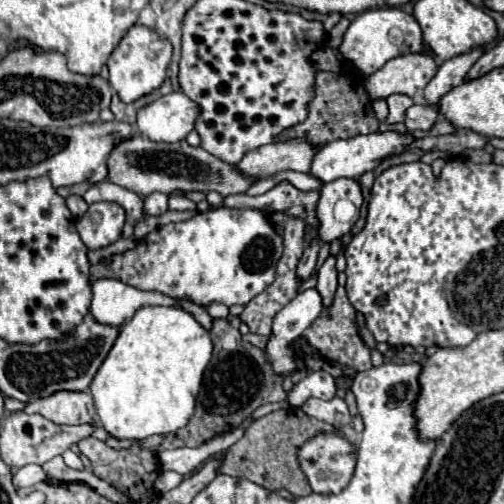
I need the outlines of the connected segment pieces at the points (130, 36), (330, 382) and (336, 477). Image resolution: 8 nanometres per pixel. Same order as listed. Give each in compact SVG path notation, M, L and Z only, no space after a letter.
M134 25L124 35L120 45L112 51L112 55L108 59L110 85L114 87L114 91L122 99L122 103L134 103L140 97L158 89L166 81L166 71L168 71L168 63L170 63L170 57L172 57L172 49L166 43L166 47L160 53L152 53L148 47L154 39L156 39L156 33L152 29L148 29L144 25Z
M322 369L310 373L306 379L294 385L292 393L288 393L288 403L290 407L300 407L310 397L318 397L324 401L330 401L332 397L336 397L334 377Z
M320 433L314 439L310 439L308 443L304 443L304 447L300 449L300 467L308 477L308 483L312 487L314 493L320 495L336 495L342 491L342 487L348 485L354 467L356 467L356 449L352 443L348 443L344 437L332 435L332 433Z

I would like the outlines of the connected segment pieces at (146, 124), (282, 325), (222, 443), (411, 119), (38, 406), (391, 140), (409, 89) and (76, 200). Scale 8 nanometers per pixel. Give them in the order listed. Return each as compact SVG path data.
M174 91L156 99L138 111L138 131L152 141L176 143L184 141L200 117L200 105L182 91Z
M316 289L298 293L282 311L276 313L272 333L264 347L264 355L272 363L276 375L286 377L296 369L294 343L320 313L322 313L322 299Z
M232 429L228 433L222 433L214 439L210 439L208 443L204 443L200 447L194 447L194 449L182 447L182 449L174 449L174 451L162 451L158 455L158 461L160 461L162 469L170 469L170 471L176 471L180 475L190 475L204 461L208 461L210 457L222 453L232 443L236 443L240 437L242 437L242 429Z
M412 105L406 111L406 121L404 125L408 129L422 129L422 131L430 131L434 127L434 123L438 121L440 115L440 107L426 107L426 105Z
M60 391L60 395L50 395L48 399L28 403L24 411L38 413L56 425L94 425L96 413L90 391Z
M370 133L370 135L358 135L356 139L340 139L340 141L332 141L328 145L324 145L312 159L312 167L310 167L310 175L316 177L322 183L330 183L336 181L340 177L350 177L356 179L360 177L364 171L374 169L384 157L392 155L392 153L402 153L404 147L412 143L410 135L398 135L398 133Z
M402 55L390 59L380 71L372 73L366 81L366 93L370 101L388 99L394 93L414 97L418 89L424 89L436 73L436 61L432 55Z
M70 195L70 197L66 199L66 205L68 205L68 209L72 211L72 215L74 215L76 219L82 219L82 217L86 215L86 209L88 209L88 205L82 201L82 197Z

